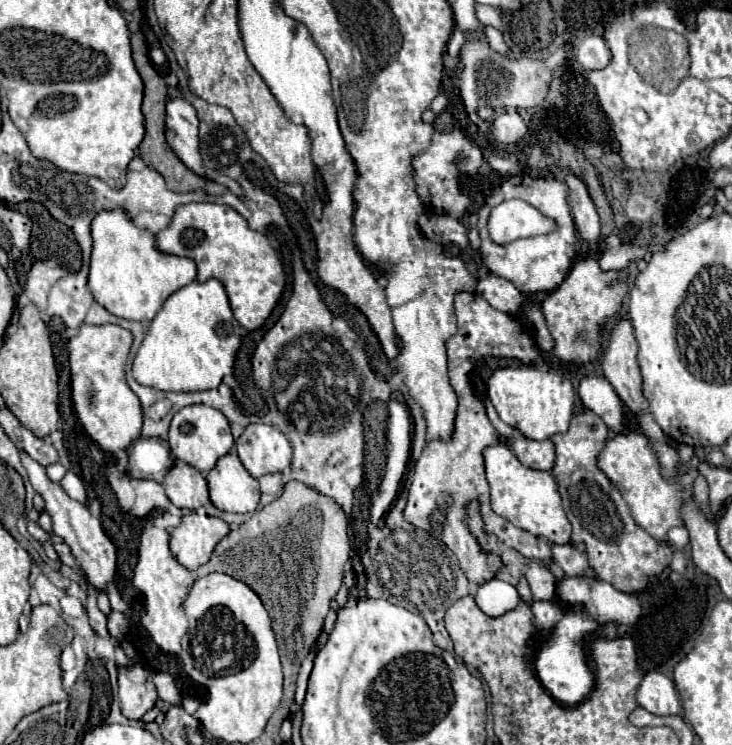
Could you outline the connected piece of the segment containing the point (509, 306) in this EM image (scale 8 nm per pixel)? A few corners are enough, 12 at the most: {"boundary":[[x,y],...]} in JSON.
{"boundary":[[489,273],[477,293],[491,307],[515,315],[525,295],[507,279]]}

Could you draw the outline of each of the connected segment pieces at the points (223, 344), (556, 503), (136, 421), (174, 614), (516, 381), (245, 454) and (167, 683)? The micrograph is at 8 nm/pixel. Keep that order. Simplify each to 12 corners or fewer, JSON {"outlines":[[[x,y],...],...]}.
{"outlines":[[[217,279],[173,293],[135,359],[137,383],[213,389],[241,325]],[[504,443],[483,451],[491,509],[565,545],[571,525],[549,471]],[[81,325],[68,343],[74,411],[107,453],[141,435],[125,381],[131,331]],[[145,529],[133,587],[141,625],[177,655],[191,573],[169,551],[165,529]],[[497,369],[487,393],[529,439],[565,433],[576,391],[560,370]],[[247,425],[235,447],[255,479],[291,465],[291,443],[271,425]],[[155,673],[159,699],[181,701],[173,677]]]}

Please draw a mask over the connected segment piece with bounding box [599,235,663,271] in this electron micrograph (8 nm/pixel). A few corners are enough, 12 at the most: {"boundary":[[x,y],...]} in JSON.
{"boundary":[[619,237],[607,239],[607,251],[599,259],[603,271],[621,271],[629,261],[643,259],[655,247],[623,245]]}

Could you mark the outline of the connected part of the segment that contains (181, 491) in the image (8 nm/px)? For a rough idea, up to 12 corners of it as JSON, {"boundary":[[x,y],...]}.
{"boundary":[[177,461],[165,495],[179,509],[209,507],[207,481]]}

